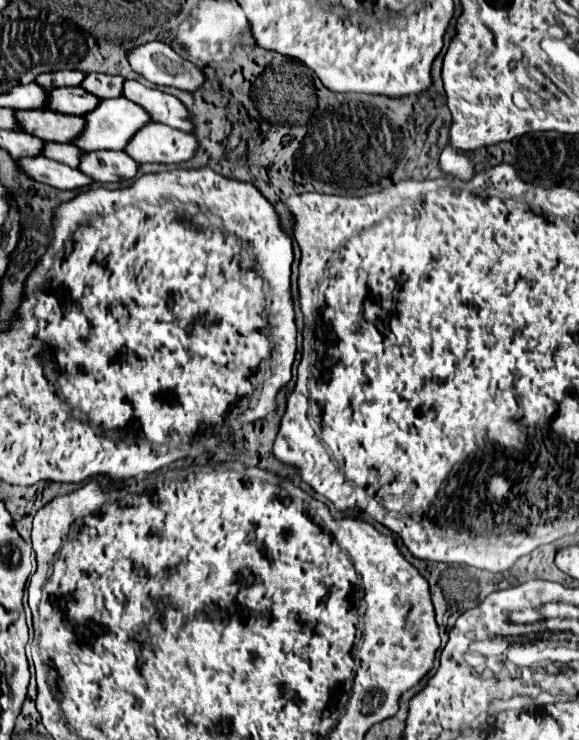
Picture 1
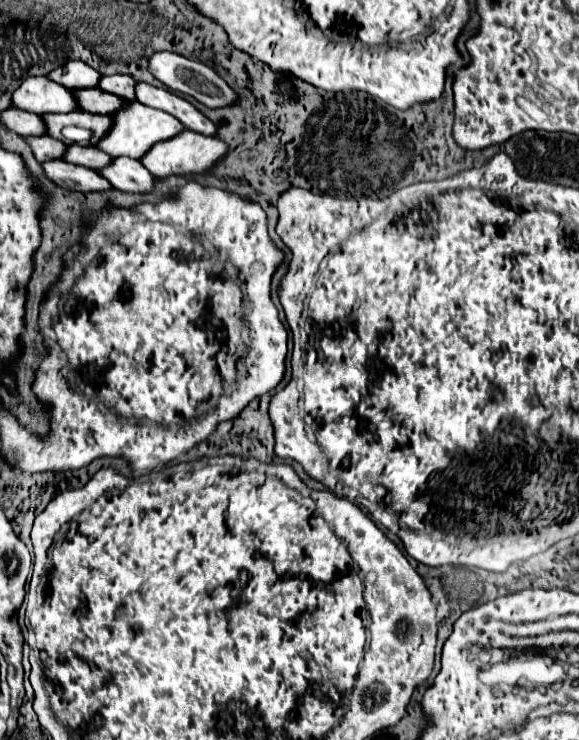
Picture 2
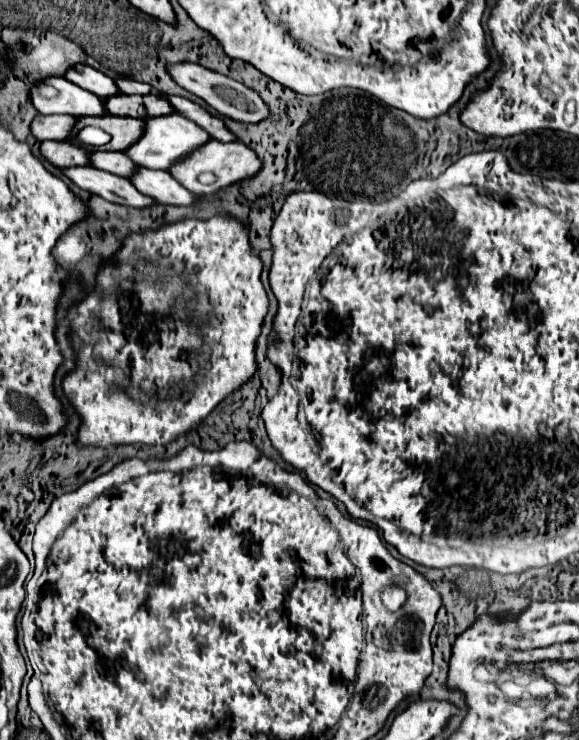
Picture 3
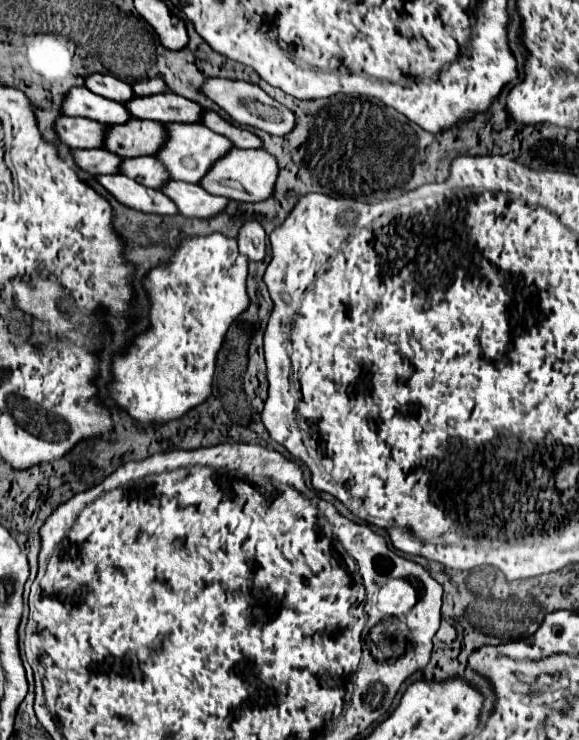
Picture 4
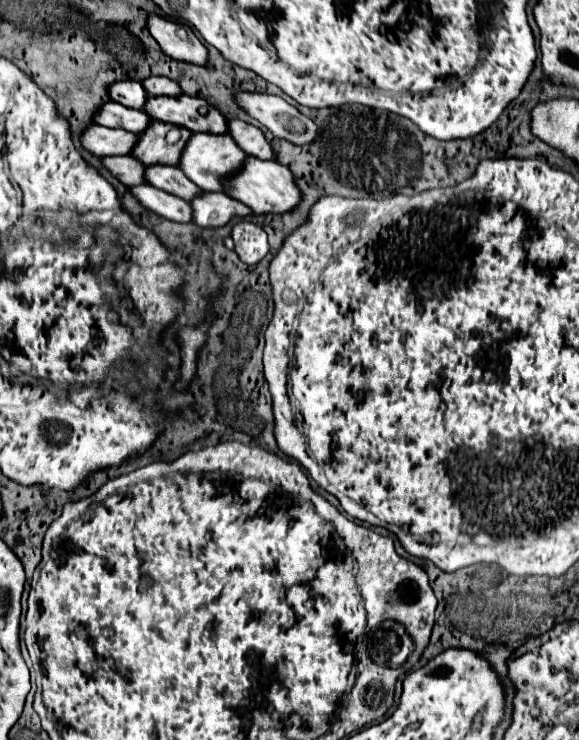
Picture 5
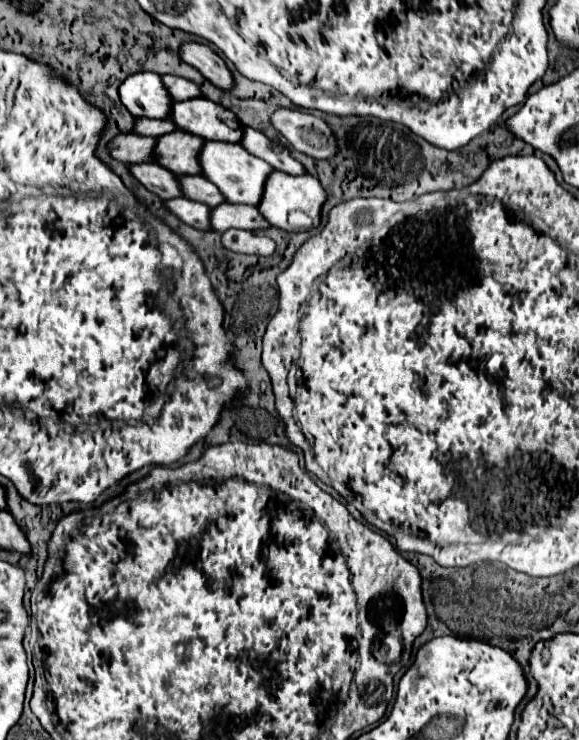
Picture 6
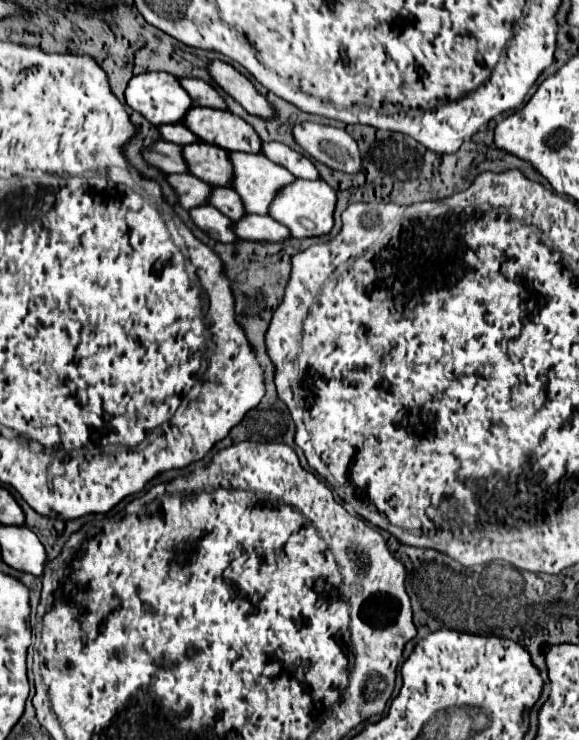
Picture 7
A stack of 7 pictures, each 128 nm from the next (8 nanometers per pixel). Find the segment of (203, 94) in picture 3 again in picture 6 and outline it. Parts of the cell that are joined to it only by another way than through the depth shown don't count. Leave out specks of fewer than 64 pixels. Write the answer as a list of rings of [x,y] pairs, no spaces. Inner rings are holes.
[[[278,108],[272,114],[272,124],[282,132],[294,150],[300,150],[318,160],[330,160],[338,154],[338,140],[328,124],[312,114]]]

